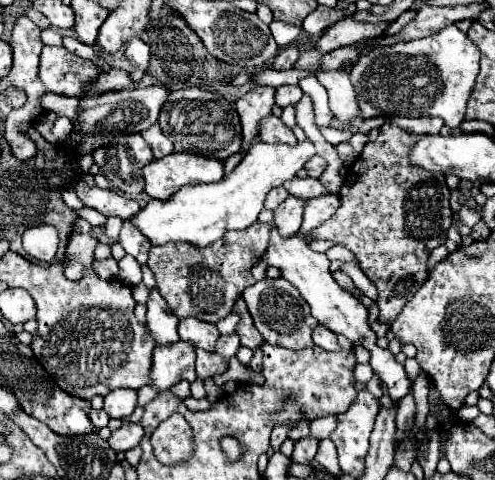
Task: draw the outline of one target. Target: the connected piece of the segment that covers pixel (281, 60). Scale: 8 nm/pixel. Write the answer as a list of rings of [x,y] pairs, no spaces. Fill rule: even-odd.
[[[292,43],[288,49],[280,51],[280,53],[274,57],[274,69],[278,69],[278,71],[288,71],[288,69],[292,69],[292,65],[294,65],[296,59],[298,59],[298,51],[300,51],[300,49],[296,49],[296,45],[298,45],[298,43]]]

